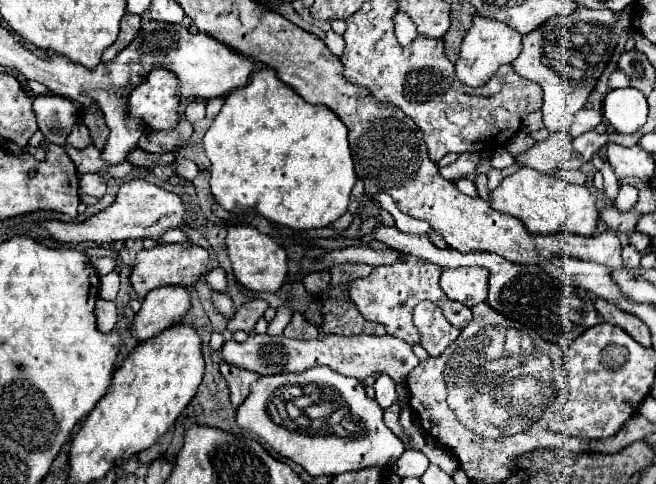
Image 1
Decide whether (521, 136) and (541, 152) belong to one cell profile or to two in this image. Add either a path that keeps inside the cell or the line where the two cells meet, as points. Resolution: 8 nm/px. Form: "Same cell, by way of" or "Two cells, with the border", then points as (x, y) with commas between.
Two cells, with the border (515, 156), (520, 155), (521, 152), (526, 152), (528, 149), (530, 149), (530, 147), (533, 147), (537, 143)

